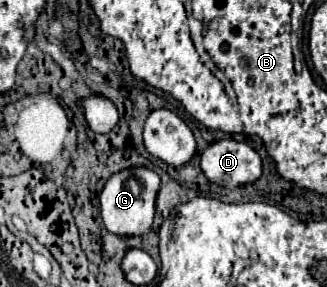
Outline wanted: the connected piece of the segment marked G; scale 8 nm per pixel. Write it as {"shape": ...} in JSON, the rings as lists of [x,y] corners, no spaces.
{"shape":[[[126,168],[112,174],[100,192],[100,210],[106,230],[118,236],[142,236],[154,220],[154,202],[160,188],[160,176],[148,168]]]}

